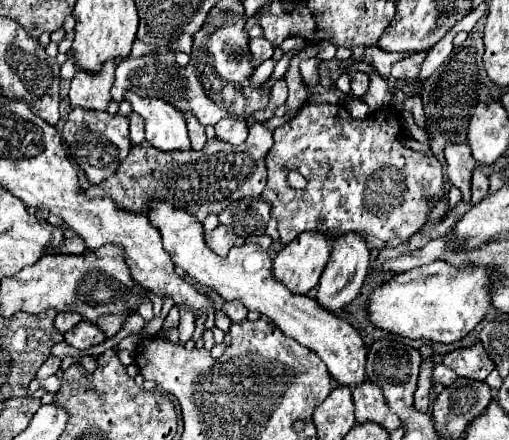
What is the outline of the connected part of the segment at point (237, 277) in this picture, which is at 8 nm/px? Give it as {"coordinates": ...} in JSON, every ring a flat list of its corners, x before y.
{"coordinates":[[152,201,148,219,160,231,164,251,172,257,174,265,184,269,184,273,196,283,208,285,210,289,218,291,226,301,238,299,248,311,258,311,272,319,288,337,314,351,326,363,336,383,356,387,364,379,366,347,358,331,346,319,340,319,330,311,322,309,314,299,306,295,294,295,282,283,276,283,270,271,272,259,260,245,244,243,240,249,232,249,226,257,218,257,204,243,202,223,196,221,196,217,186,213,184,209,174,209,172,205,162,201]]}

